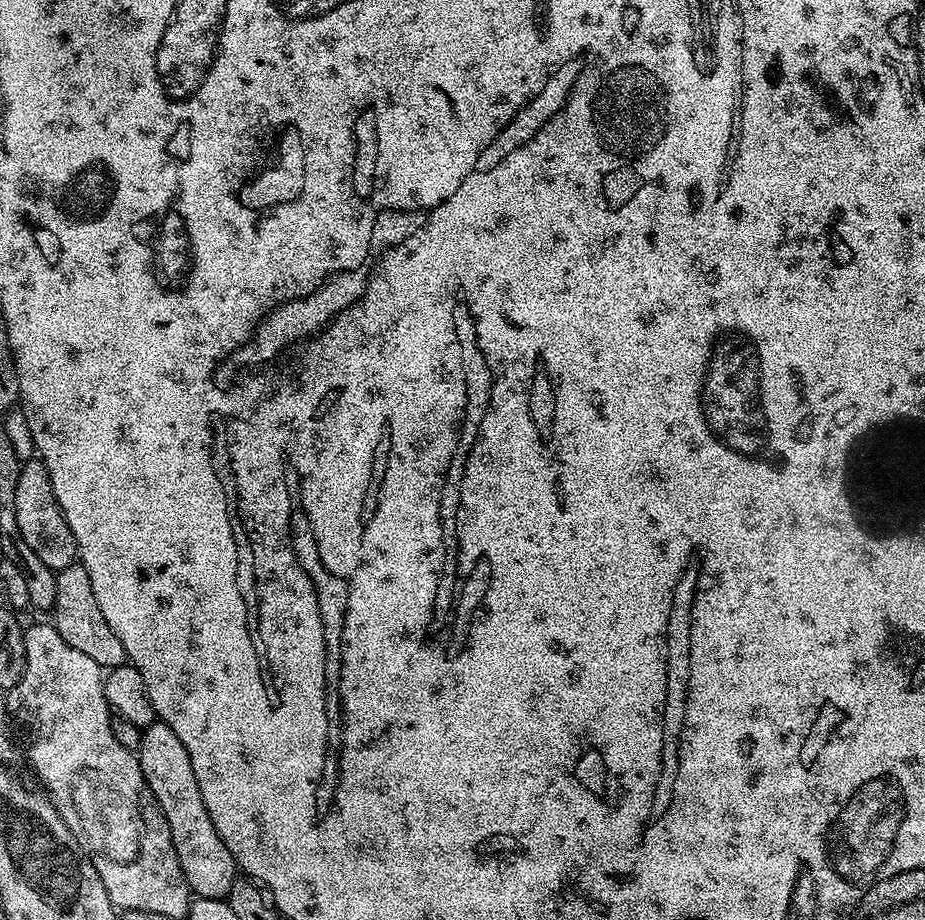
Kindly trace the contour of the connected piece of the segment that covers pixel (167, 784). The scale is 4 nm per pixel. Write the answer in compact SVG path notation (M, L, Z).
M153 722L142 731L140 743L140 765L142 774L170 826L170 838L174 842L174 854L178 854L178 866L182 866L182 874L188 883L188 891L193 897L201 900L224 900L230 886L238 878L236 860L226 850L226 842L218 838L218 830L214 830L214 822L210 822L210 814L206 814L206 806L202 802L202 790L198 790L198 778L194 778L194 766L190 766L190 754L186 754L186 746L178 739L178 734L170 730L170 726Z

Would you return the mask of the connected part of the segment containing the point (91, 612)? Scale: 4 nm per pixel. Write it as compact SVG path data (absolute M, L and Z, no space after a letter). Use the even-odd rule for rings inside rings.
M79 562L66 566L56 573L56 585L58 594L54 598L50 620L55 624L58 634L62 634L64 641L69 646L74 646L74 650L98 662L101 670L125 664L128 660L126 646L122 646L118 634L110 630L110 622L106 622L106 617L98 606L98 598L94 598L94 586L90 586L90 574L86 574L86 566Z

